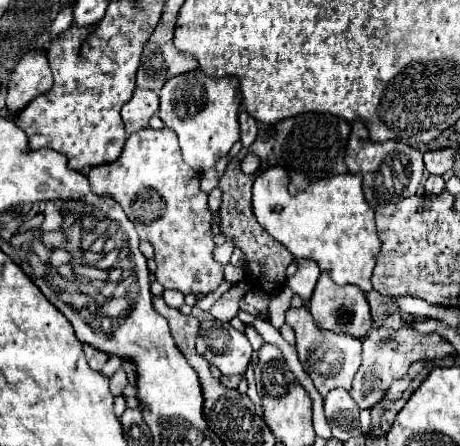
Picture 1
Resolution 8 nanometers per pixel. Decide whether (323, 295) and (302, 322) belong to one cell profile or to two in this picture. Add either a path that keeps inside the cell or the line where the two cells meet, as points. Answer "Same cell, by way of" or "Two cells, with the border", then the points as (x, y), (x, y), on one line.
Two cells, with the border (306, 304), (310, 314), (312, 314), (316, 324), (321, 329), (336, 333), (337, 335), (347, 334), (361, 339)

